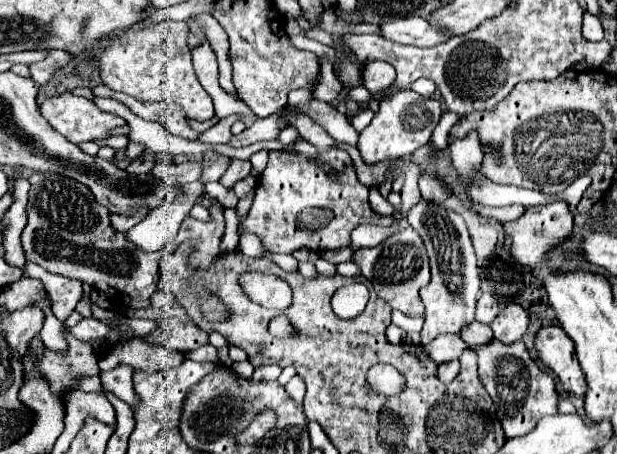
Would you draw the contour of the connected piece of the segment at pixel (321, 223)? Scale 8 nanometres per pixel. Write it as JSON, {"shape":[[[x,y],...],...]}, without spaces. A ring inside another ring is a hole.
{"shape":[[[303,138],[299,142],[295,142],[293,146],[297,148],[295,154],[289,154],[289,152],[269,152],[267,168],[265,168],[265,172],[257,180],[257,190],[255,190],[253,204],[249,208],[247,218],[241,224],[241,228],[245,232],[257,234],[269,252],[293,254],[299,248],[307,248],[307,250],[313,250],[313,252],[337,250],[337,248],[351,246],[351,232],[359,224],[365,224],[365,222],[377,224],[377,226],[391,226],[393,224],[393,218],[383,218],[383,216],[375,214],[369,208],[369,202],[367,202],[367,186],[363,186],[357,180],[353,162],[351,162],[351,158],[349,158],[349,154],[345,150],[331,148],[327,152],[317,152],[315,146],[311,146]],[[315,156],[319,156],[327,166],[331,166],[331,170],[337,172],[337,178],[335,180],[329,178],[327,172],[321,166],[315,166],[309,160],[309,158],[315,158]]]}

